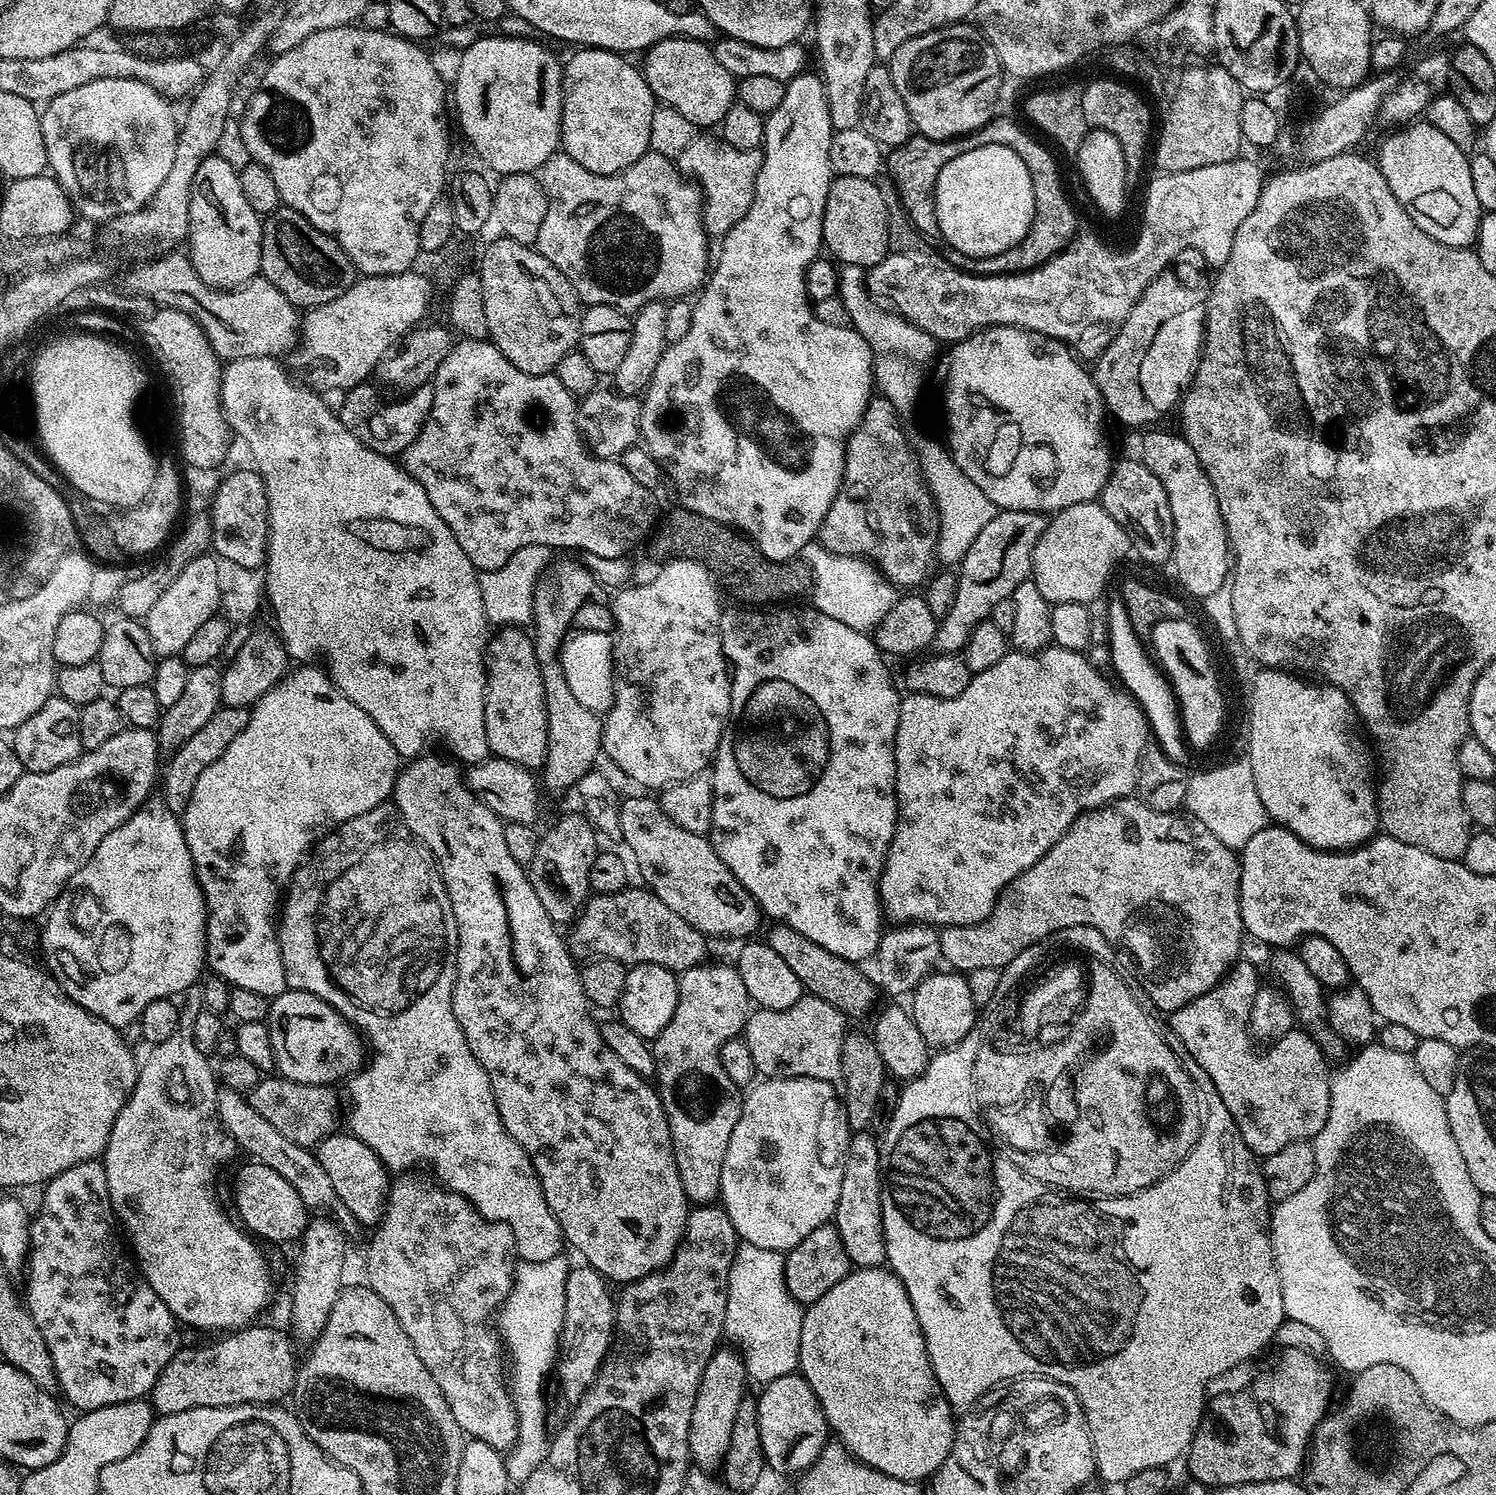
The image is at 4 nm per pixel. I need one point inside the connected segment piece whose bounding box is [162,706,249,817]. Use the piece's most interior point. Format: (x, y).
(185, 764)

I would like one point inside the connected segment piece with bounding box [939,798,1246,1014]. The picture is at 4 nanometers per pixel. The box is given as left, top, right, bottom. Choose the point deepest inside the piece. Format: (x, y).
(1158, 884)

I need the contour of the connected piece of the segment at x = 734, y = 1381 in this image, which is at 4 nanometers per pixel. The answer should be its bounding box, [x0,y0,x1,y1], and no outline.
[688,1347,750,1472]

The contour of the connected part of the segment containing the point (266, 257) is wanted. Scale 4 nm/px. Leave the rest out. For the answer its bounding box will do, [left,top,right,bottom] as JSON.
[260,206,357,309]

